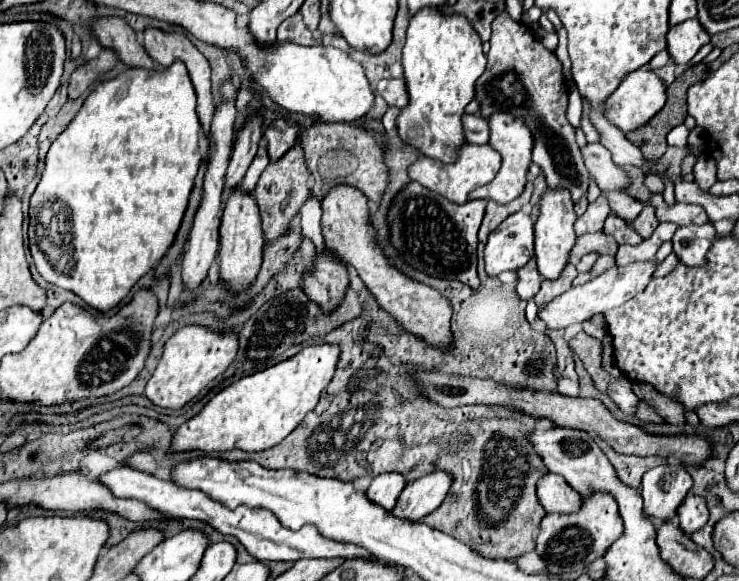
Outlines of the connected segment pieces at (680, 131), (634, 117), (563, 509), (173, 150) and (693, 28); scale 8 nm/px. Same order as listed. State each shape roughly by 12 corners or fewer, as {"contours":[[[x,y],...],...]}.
{"contours":[[[681,123],[667,135],[667,143],[675,147],[687,145],[689,129]],[[637,69],[605,99],[603,115],[623,133],[665,105],[663,81]],[[563,477],[539,479],[547,513],[575,513],[583,497]],[[183,61],[99,83],[29,203],[41,277],[113,309],[201,165]],[[697,19],[673,25],[667,51],[687,65],[709,35]]]}

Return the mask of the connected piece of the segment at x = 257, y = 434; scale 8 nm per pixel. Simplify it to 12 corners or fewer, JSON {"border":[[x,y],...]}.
{"border":[[341,347],[221,389],[171,449],[269,449],[315,409]]}

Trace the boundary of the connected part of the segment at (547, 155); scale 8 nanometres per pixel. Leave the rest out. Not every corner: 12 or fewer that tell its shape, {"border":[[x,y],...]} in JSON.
{"border":[[507,13],[493,21],[479,115],[533,133],[547,185],[589,173],[565,117],[561,61]]}

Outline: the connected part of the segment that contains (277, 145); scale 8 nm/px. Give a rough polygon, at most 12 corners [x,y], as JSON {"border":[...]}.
{"border":[[283,117],[263,131],[271,161],[277,161],[299,133]]}

